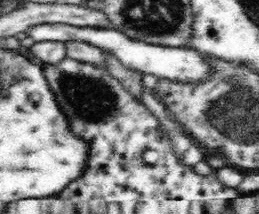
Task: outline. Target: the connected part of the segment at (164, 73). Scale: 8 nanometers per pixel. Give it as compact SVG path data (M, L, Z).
M38 23L30 25L27 35L33 37L34 41L85 41L94 47L111 51L126 67L142 74L151 73L159 79L168 79L172 82L200 82L208 75L208 62L202 58L199 51L182 48L168 47L164 45L152 45L136 41L124 32L112 28L76 27L67 23Z

